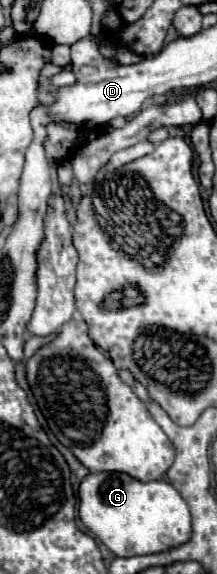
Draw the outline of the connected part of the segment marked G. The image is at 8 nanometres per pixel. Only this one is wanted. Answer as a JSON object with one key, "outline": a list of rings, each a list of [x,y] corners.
{"outline":[[[90,472],[78,488],[80,520],[116,556],[144,556],[176,548],[190,540],[190,510],[166,480],[140,482],[122,472]]]}

